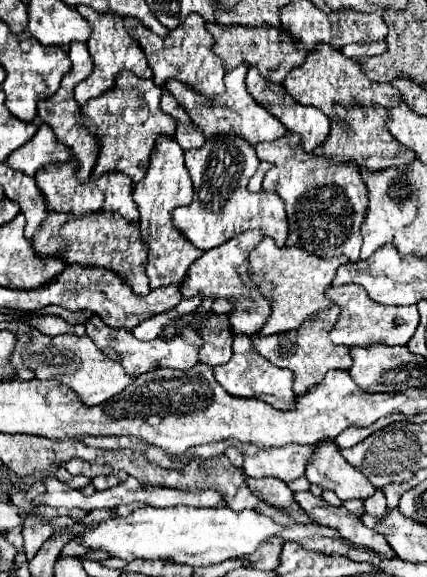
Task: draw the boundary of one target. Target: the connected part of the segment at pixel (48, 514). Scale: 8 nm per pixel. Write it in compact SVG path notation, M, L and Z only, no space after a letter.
M37 507L34 509L35 516L28 516L24 521L24 529L22 529L22 539L24 539L24 553L28 557L28 561L38 553L38 549L42 547L42 543L54 533L54 525L45 523L57 517L71 517L76 521L80 521L87 515L87 511L82 509L66 509L53 507Z

